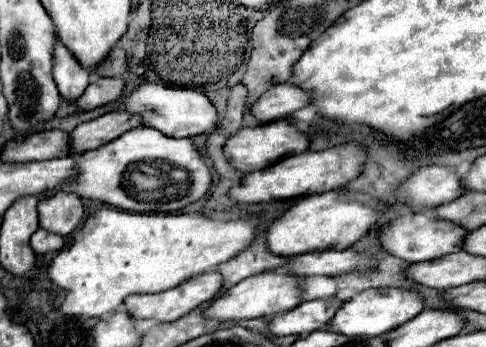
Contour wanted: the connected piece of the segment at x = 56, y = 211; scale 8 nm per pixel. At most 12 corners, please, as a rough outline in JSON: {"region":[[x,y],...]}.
{"region":[[73,192],[41,200],[39,224],[67,236],[83,222]]}

